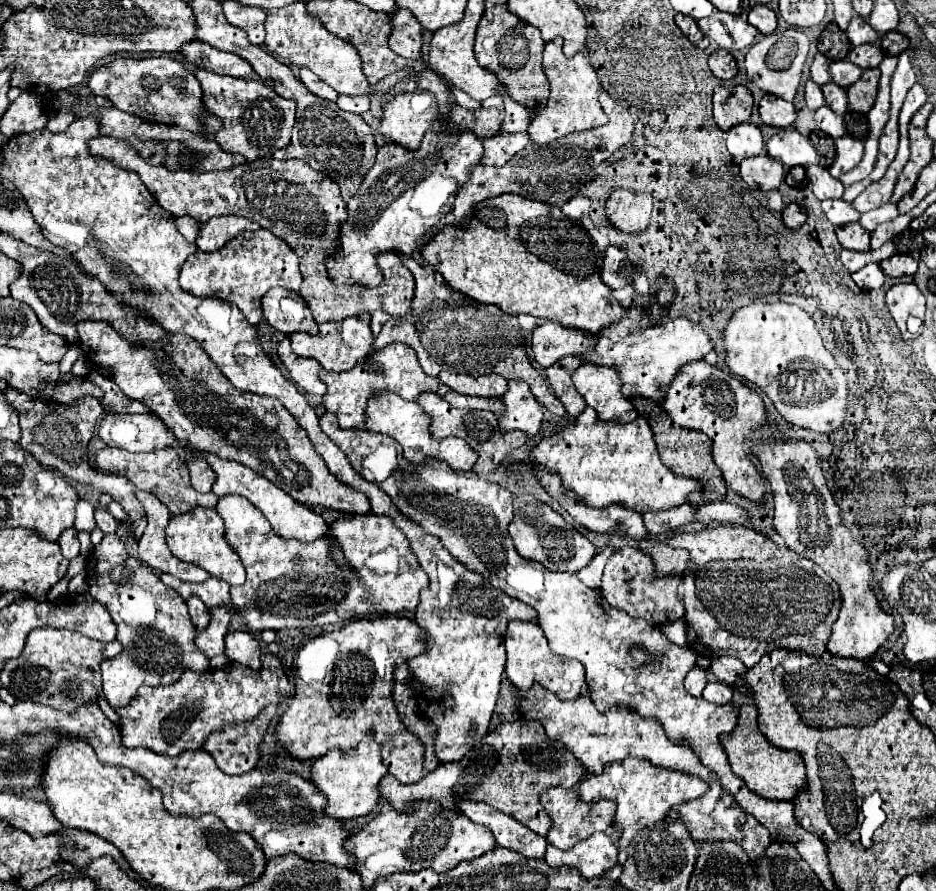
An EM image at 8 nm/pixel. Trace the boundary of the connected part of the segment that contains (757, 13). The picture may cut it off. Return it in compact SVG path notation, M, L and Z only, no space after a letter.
M754 5L748 11L748 23L754 25L762 35L770 35L776 29L776 15L766 5Z

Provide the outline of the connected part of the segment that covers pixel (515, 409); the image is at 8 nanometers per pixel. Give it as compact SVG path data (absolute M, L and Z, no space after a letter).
M522 379L508 381L504 395L496 397L504 405L504 413L496 415L500 431L524 431L528 437L534 437L542 423L540 403L534 399L530 387Z

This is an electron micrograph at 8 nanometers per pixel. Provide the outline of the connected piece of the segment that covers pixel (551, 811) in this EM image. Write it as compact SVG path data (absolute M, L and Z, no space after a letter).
M548 789L540 795L540 803L544 807L544 811L548 813L548 817L552 819L552 827L546 835L548 843L558 847L558 849L572 849L578 841L588 839L592 833L596 831L606 831L612 823L614 817L614 805L610 801L602 801L602 803L582 803L578 799L576 789L572 791L564 791L564 789Z

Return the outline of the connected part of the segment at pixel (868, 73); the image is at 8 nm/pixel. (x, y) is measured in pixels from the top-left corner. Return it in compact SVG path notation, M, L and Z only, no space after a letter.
M864 69L862 77L852 87L846 89L848 103L854 111L858 111L858 113L870 111L870 107L874 105L874 99L876 99L878 79L880 79L880 69Z

